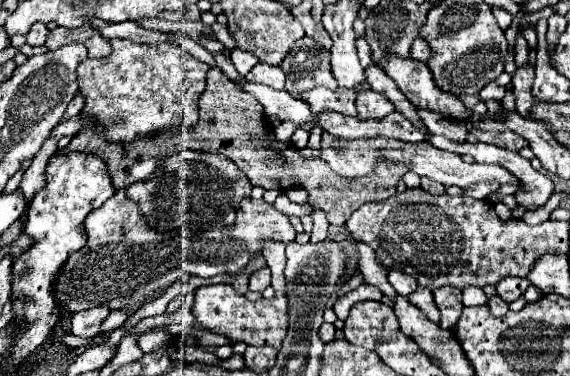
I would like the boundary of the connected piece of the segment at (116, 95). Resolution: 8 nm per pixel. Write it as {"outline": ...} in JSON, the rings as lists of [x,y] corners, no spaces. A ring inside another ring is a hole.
{"outline":[[[111,39],[109,45],[113,47],[111,55],[103,59],[85,59],[77,67],[77,81],[79,81],[79,95],[85,97],[85,105],[81,111],[83,131],[97,129],[101,135],[111,143],[133,143],[137,139],[153,137],[165,129],[181,131],[195,127],[199,117],[199,95],[205,91],[205,75],[209,65],[195,59],[189,51],[181,49],[175,43],[149,43],[137,45],[127,39]]]}

